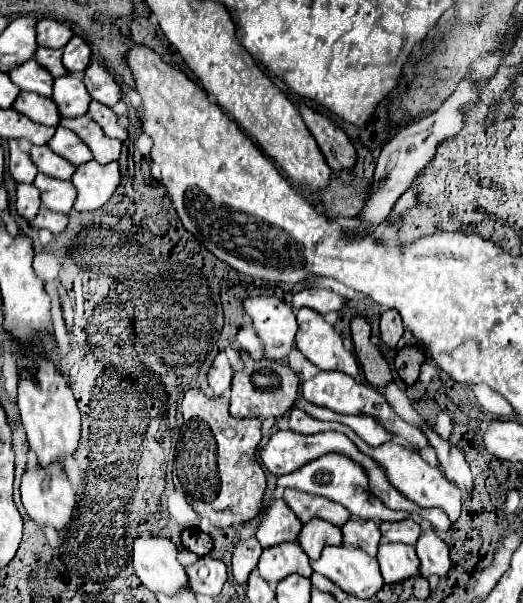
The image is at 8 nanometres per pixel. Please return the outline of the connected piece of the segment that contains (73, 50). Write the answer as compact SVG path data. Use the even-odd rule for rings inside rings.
M74 35L68 45L64 47L64 57L62 57L62 63L64 67L70 71L70 73L76 73L76 71L84 71L90 63L90 57L92 57L92 51L90 51L90 45L86 39Z

